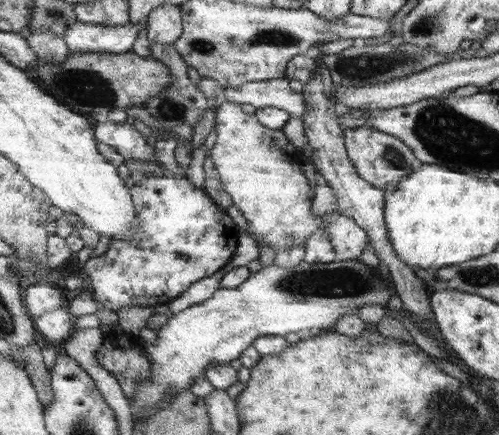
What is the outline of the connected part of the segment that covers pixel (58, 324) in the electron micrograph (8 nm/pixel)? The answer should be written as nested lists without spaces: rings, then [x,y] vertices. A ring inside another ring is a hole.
[[[69,306],[43,313],[43,316],[33,319],[33,322],[45,339],[56,344],[59,341],[61,347],[75,332],[75,318],[69,312]]]

